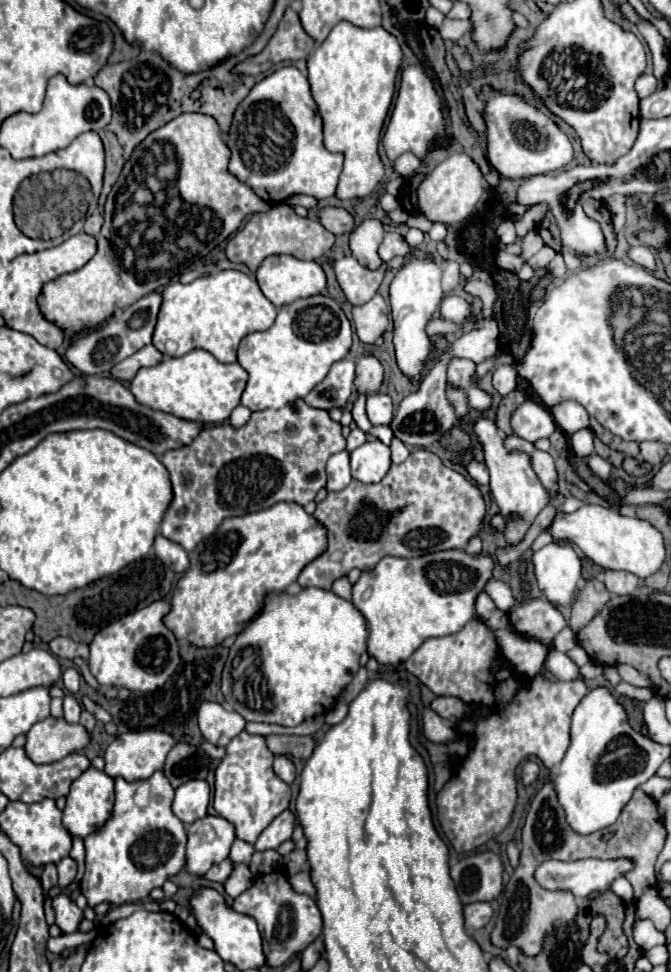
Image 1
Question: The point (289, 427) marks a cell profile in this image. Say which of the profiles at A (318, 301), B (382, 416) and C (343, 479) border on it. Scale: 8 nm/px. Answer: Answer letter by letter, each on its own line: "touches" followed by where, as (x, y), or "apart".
A: touches (278, 408)
B: apart
C: touches (326, 464)

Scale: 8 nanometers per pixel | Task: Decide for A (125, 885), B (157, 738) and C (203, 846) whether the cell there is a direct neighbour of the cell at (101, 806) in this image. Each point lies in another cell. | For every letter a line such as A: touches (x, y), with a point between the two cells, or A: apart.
A: touches (111, 812)
B: touches (107, 775)
C: apart

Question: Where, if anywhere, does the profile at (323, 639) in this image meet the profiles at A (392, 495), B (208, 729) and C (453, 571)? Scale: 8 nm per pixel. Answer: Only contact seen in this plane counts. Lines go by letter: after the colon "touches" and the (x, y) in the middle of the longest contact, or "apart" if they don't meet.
A: touches (314, 586)
B: touches (237, 713)
C: touches (366, 621)

